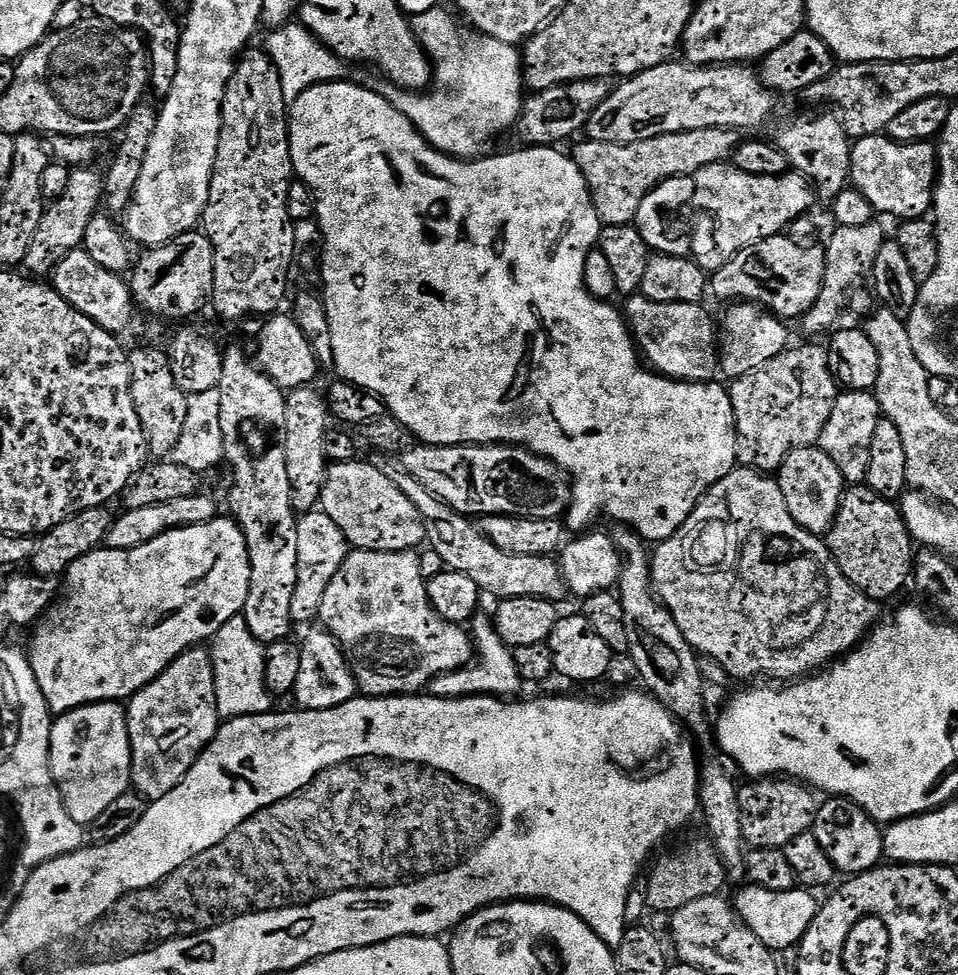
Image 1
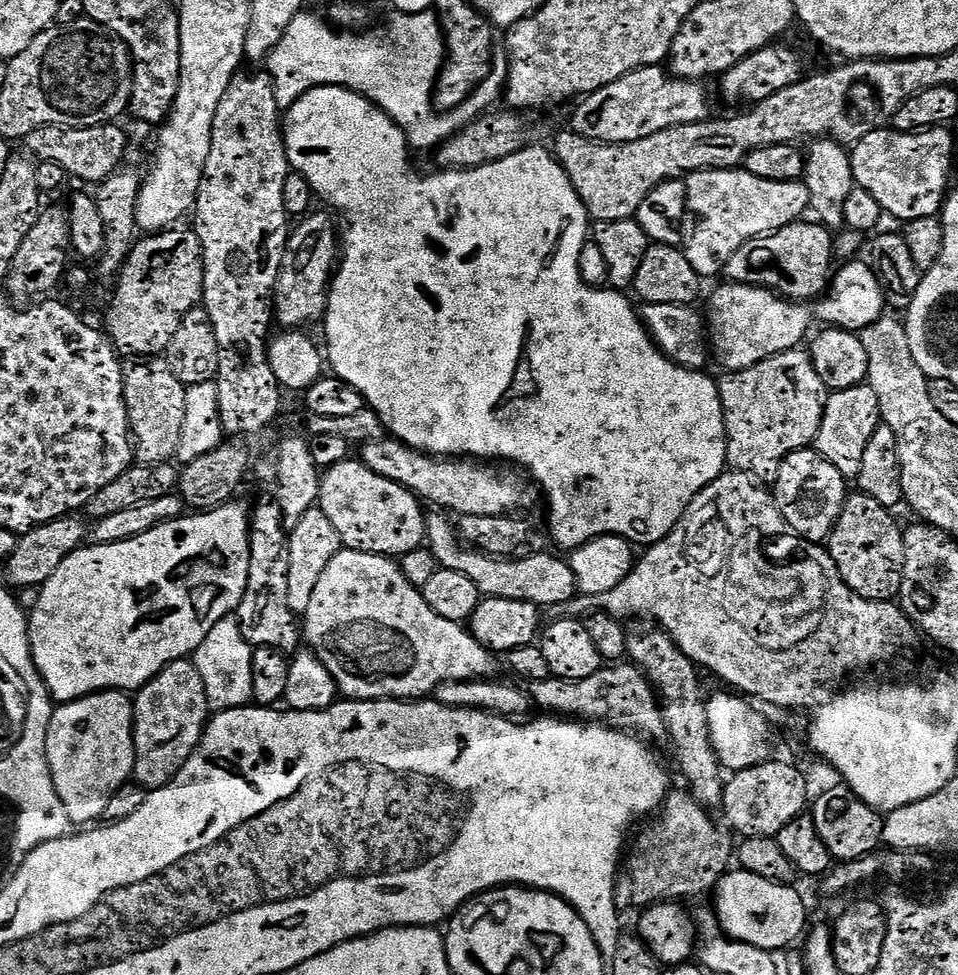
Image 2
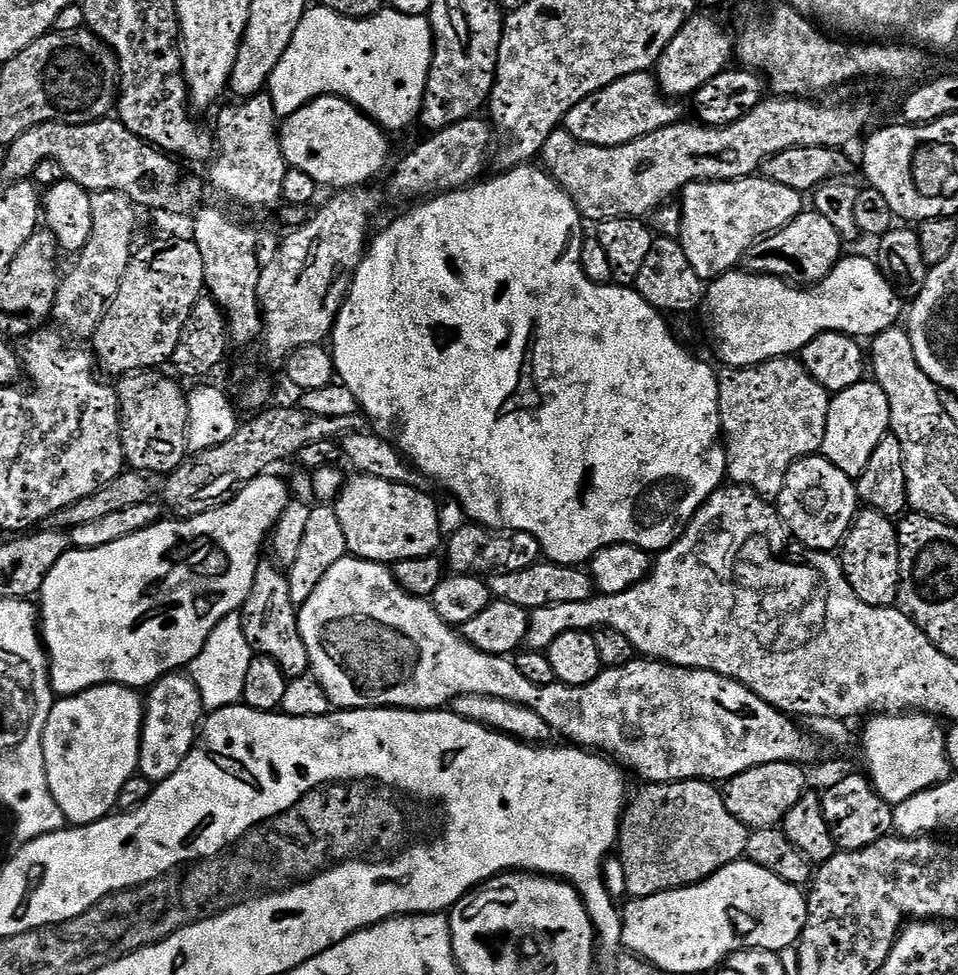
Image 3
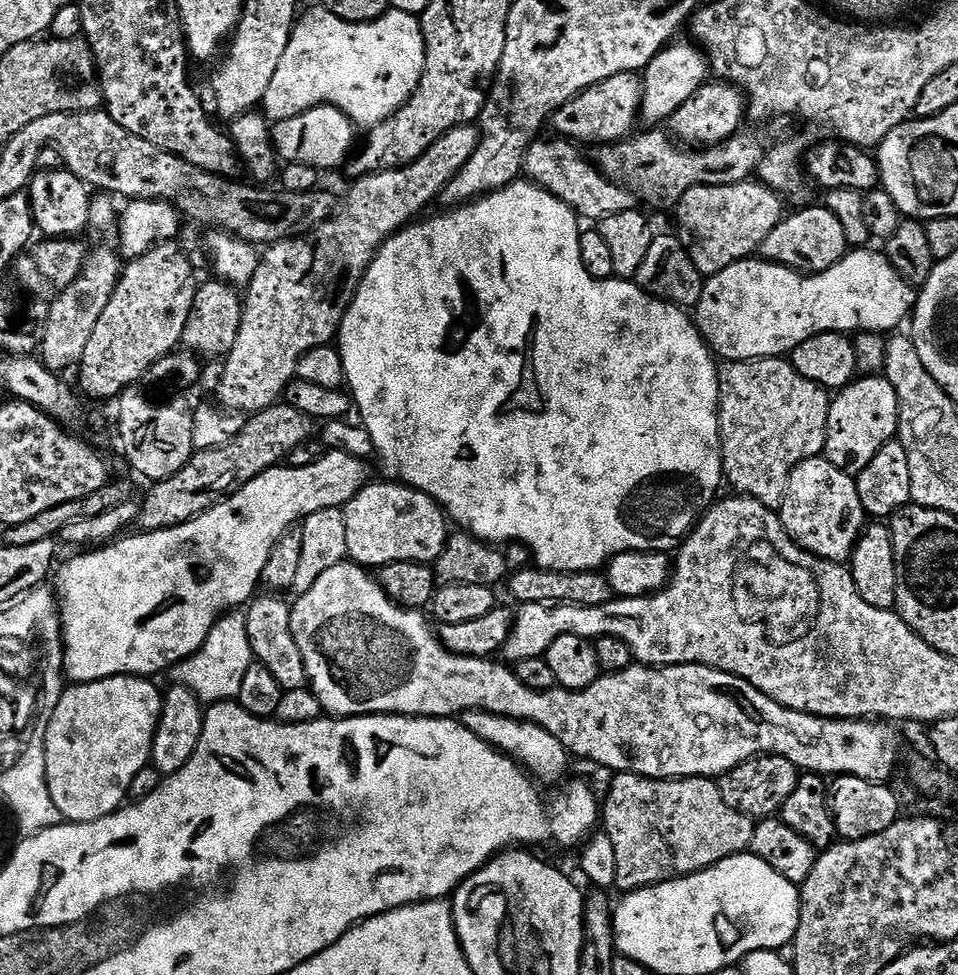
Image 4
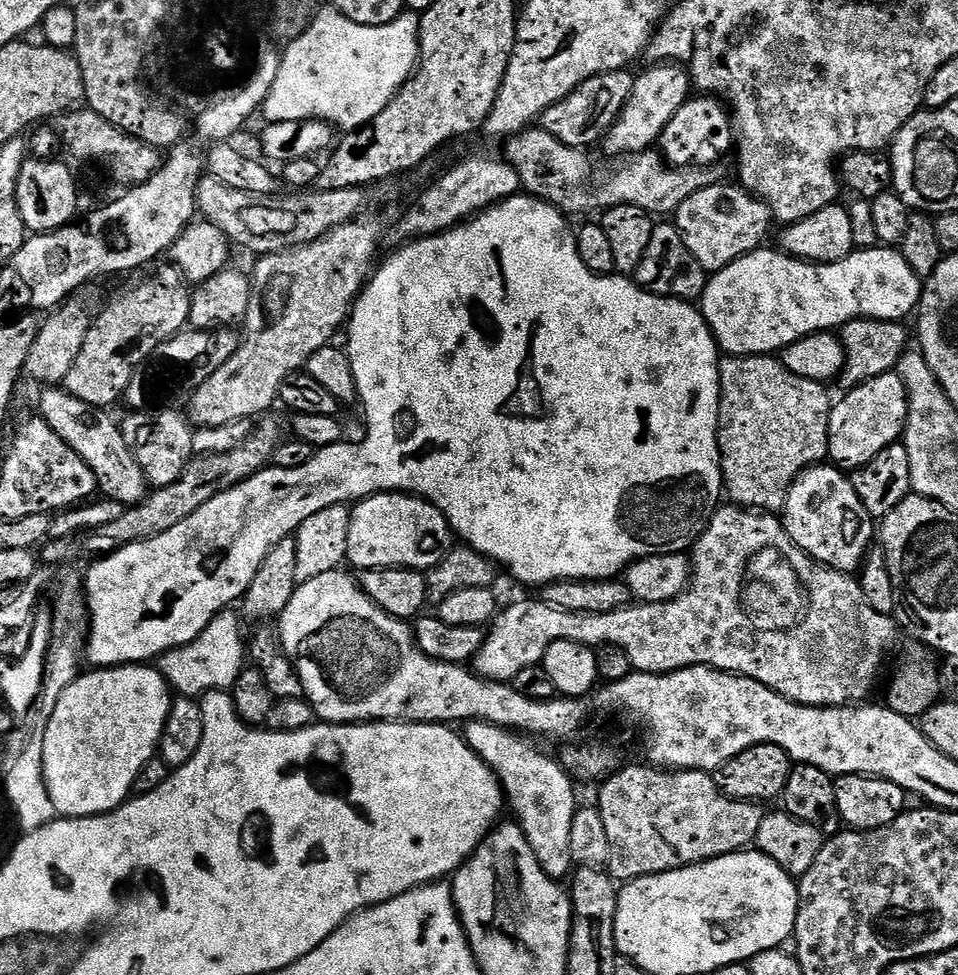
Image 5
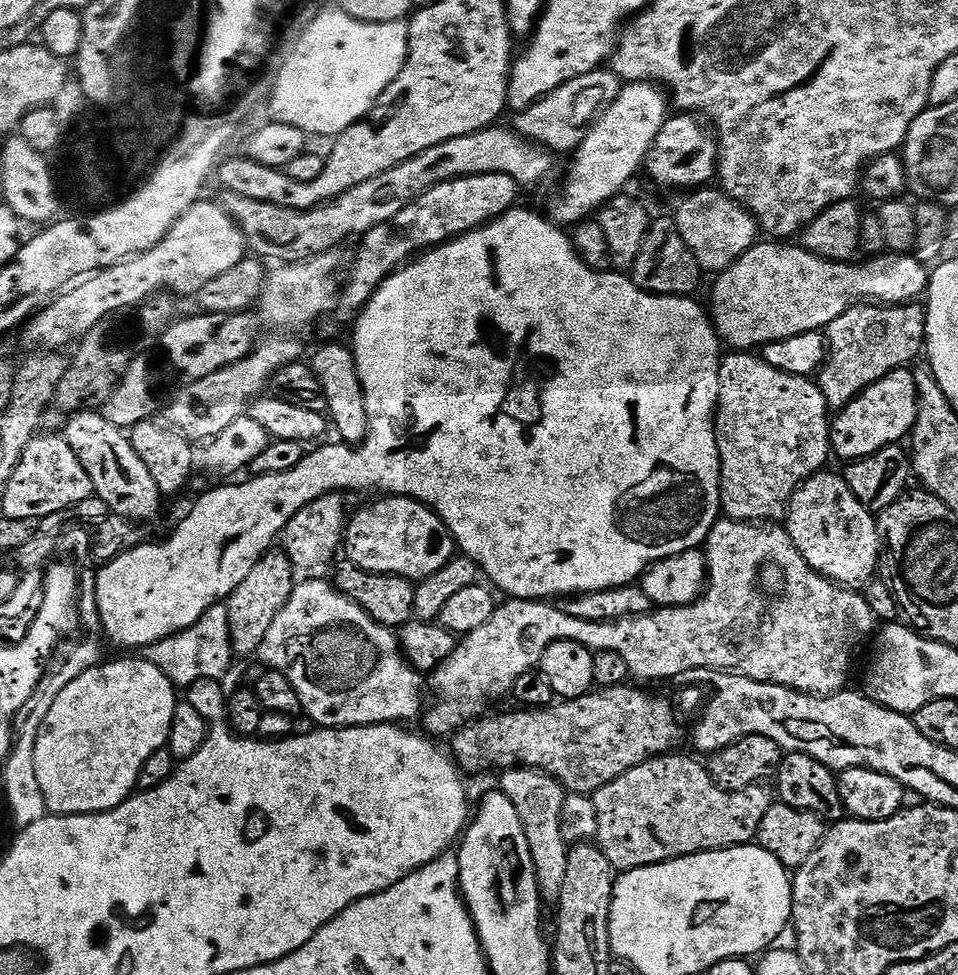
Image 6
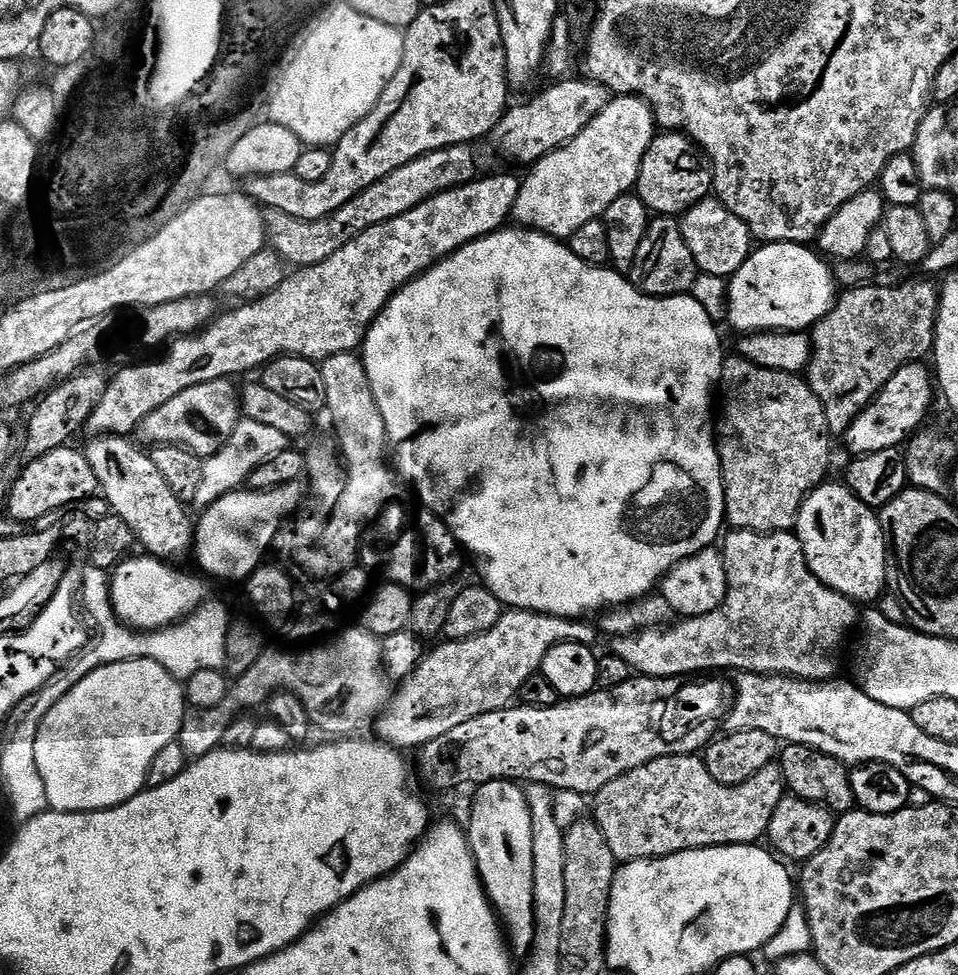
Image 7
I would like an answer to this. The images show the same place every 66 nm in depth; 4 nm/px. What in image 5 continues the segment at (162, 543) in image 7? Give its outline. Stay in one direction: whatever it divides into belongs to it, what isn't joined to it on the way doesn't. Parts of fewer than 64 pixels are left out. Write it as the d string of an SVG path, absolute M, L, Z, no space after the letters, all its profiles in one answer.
M48 386L40 396L39 415L52 427L54 434L69 444L90 466L96 479L97 489L107 499L125 506L140 504L150 491L150 485L142 474L142 466L134 462L134 454L130 454L130 446L124 441L124 430L108 417L109 413L103 408L95 408L71 394L60 386Z

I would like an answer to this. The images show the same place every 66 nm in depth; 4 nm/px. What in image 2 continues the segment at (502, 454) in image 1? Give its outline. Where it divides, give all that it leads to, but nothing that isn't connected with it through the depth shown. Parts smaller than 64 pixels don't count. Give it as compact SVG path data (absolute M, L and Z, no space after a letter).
M395 438L375 440L363 445L359 452L360 463L374 470L374 474L401 484L425 505L437 504L440 507L437 509L456 512L460 516L520 514L523 508L532 508L542 500L536 481L519 466L497 466L492 462L477 462L472 458L437 458Z

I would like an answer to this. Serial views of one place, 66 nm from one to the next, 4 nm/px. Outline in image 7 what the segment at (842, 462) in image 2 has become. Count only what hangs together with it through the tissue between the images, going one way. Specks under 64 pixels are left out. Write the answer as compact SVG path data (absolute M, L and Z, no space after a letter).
M917 362L902 366L886 386L854 418L850 430L846 430L842 443L852 451L853 457L878 454L878 450L900 448L925 423L932 408L932 388L934 392L934 372L927 363Z

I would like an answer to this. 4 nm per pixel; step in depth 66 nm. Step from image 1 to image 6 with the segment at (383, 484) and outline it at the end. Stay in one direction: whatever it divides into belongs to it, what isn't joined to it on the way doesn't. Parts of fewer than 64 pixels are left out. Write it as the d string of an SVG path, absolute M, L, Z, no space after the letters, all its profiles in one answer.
M389 496L380 498L377 504L364 508L361 512L353 511L344 530L342 552L347 563L358 566L367 572L401 576L413 582L430 578L430 574L438 574L442 566L446 566L454 559L458 552L456 539L442 522L439 514L424 504L411 500L409 496Z

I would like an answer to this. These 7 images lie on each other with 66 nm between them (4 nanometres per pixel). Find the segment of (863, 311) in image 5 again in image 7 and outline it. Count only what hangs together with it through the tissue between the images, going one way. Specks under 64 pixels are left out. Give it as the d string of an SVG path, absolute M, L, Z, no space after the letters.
M770 243L759 245L753 249L746 262L729 277L728 314L729 323L738 334L759 331L807 331L829 313L838 295L835 273L817 251L805 244Z

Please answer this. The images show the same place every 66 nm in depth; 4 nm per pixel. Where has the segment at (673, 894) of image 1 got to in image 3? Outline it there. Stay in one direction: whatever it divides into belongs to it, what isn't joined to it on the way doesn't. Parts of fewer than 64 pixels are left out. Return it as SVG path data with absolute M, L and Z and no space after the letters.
M675 780L673 784L645 783L643 787L636 801L634 796L630 807L620 817L618 857L626 876L629 897L641 900L666 890L701 884L722 870L722 866L733 864L744 856L750 829L738 822L730 810L726 810L723 791L715 783L706 780Z

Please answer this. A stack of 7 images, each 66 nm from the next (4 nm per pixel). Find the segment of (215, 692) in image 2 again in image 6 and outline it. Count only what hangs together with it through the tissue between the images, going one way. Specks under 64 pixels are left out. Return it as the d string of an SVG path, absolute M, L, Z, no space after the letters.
M218 602L194 626L143 649L142 656L158 666L158 670L162 670L162 674L166 674L166 678L170 678L170 682L180 690L191 688L199 680L223 681L223 676L231 670L234 661L227 603Z

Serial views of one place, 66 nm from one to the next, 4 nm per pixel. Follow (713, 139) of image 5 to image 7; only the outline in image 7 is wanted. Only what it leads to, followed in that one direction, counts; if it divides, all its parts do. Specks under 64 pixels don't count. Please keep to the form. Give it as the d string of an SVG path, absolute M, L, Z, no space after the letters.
M665 132L653 136L642 158L640 173L636 179L635 195L642 198L649 213L656 216L681 217L699 200L709 199L712 187L712 170L707 163L688 164L692 160L694 145L682 132Z

